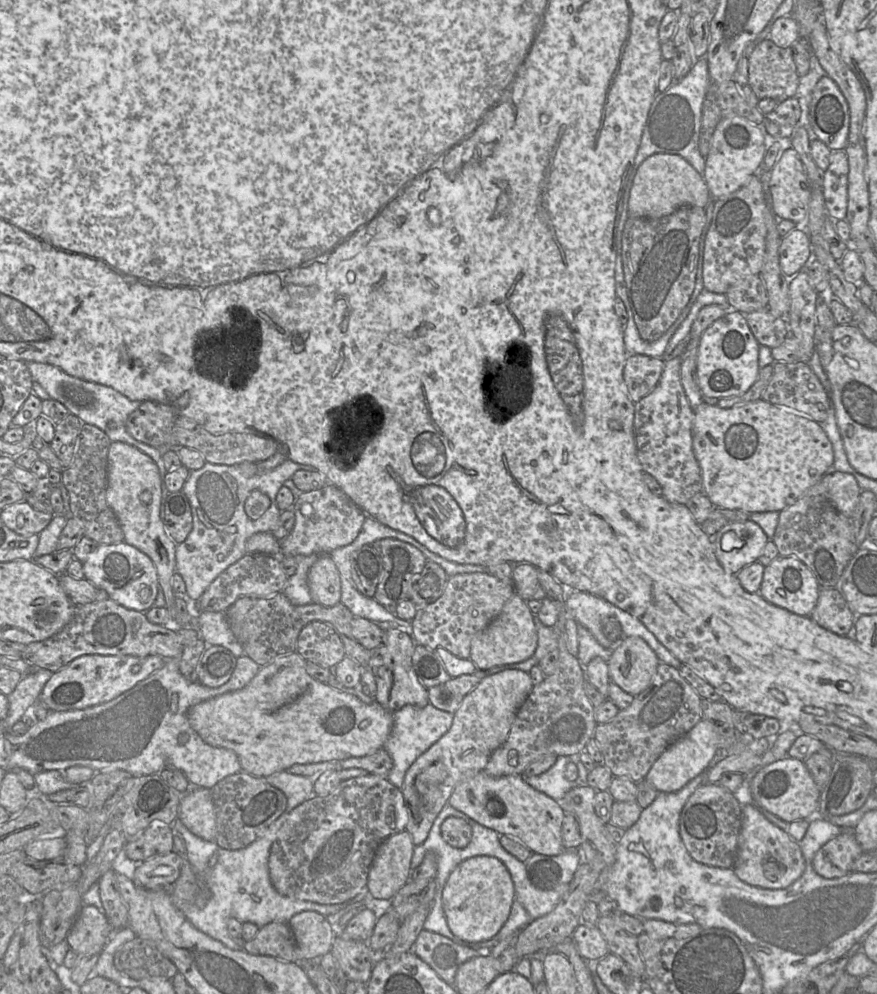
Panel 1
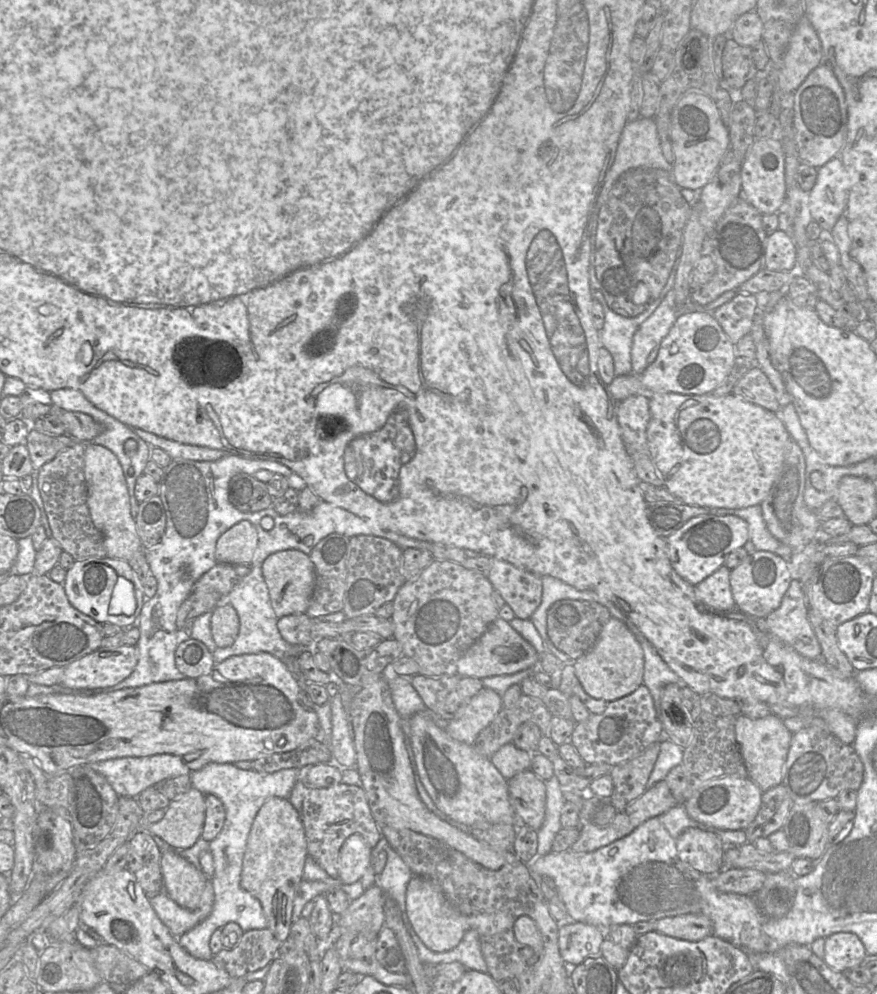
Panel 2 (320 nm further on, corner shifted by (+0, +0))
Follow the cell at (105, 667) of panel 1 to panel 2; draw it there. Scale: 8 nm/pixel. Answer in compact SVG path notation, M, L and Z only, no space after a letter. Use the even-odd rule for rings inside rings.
M135 646L102 648L64 668L60 684L72 690L96 690L115 686L128 678L138 662Z

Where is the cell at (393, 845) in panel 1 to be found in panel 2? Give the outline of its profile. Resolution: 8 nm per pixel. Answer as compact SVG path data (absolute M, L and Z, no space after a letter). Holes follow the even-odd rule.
M359 834L349 836L340 848L338 856L338 879L343 884L359 881L371 868L372 848Z

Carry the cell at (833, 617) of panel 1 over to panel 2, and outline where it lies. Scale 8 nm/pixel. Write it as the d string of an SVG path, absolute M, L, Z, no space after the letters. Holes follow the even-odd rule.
M792 580L780 606L763 619L765 629L774 637L810 660L821 660L822 650L808 619L805 594L799 580Z

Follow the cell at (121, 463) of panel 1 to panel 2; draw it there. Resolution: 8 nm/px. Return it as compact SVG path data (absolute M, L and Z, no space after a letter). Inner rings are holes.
M97 443L86 444L84 473L90 516L104 537L107 557L128 562L135 553L145 552L137 533L135 518L131 513L126 478L116 455Z

